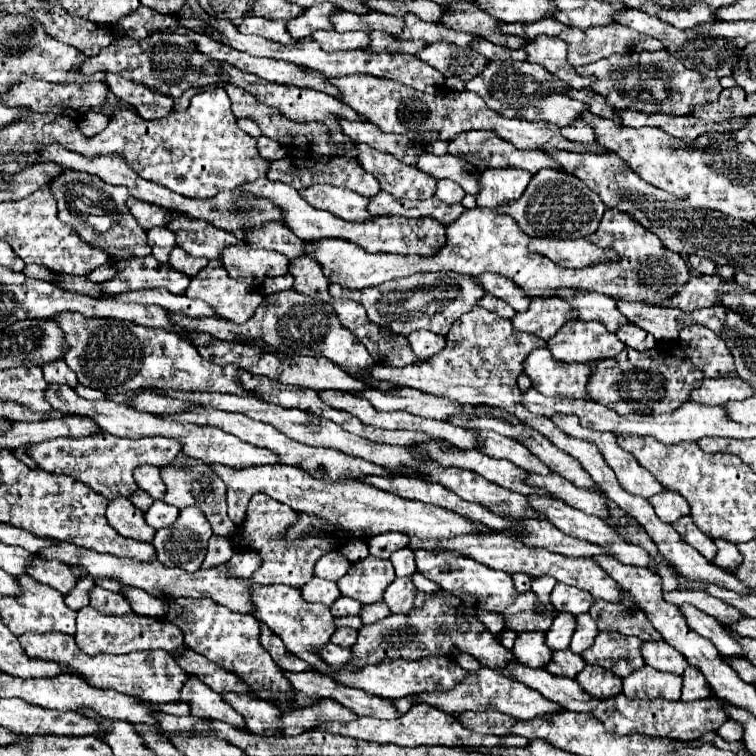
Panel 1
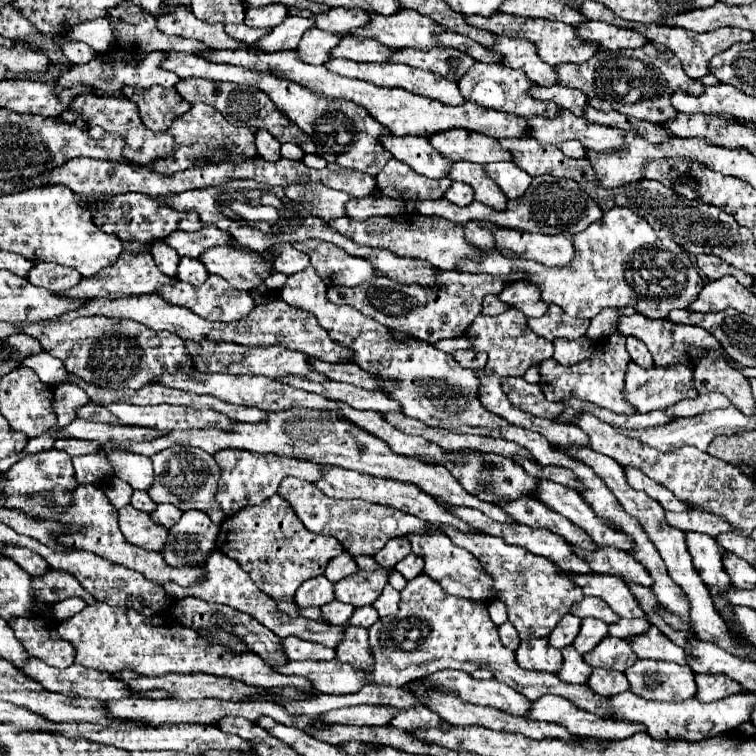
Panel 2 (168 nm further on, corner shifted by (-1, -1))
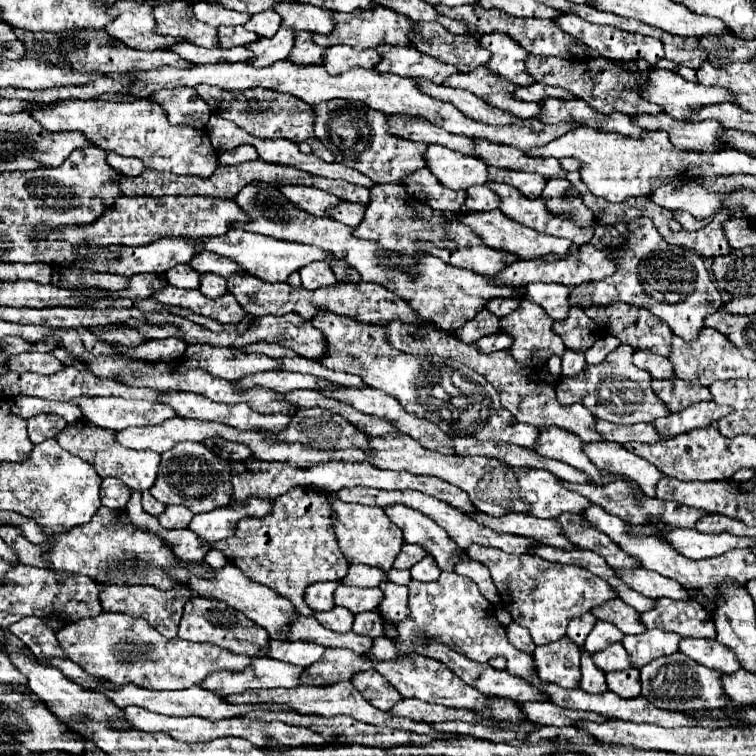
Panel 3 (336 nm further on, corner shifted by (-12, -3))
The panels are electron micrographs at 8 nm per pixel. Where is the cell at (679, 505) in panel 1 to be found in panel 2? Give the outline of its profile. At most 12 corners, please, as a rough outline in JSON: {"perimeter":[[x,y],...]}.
{"perimeter":[[701,510],[665,512],[683,532],[717,538],[733,532],[725,520]]}

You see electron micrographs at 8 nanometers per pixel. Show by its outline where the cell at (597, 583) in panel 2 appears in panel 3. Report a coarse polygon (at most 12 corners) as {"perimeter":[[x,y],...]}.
{"perimeter":[[658,598],[640,612],[646,628],[716,638],[706,610],[692,600]]}

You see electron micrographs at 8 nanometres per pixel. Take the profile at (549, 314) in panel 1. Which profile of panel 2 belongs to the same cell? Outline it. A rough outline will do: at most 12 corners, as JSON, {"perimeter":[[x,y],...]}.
{"perimeter":[[559,306],[529,318],[537,336],[577,340],[589,320],[571,318]]}

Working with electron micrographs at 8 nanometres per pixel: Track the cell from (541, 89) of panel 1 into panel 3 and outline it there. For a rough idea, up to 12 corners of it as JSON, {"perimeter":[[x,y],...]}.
{"perimeter":[[480,66],[444,82],[522,120],[540,114],[538,102],[514,98],[518,88]]}

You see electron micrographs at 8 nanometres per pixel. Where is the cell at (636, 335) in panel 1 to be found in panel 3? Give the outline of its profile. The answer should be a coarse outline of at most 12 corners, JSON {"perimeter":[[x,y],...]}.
{"perimeter":[[636,350],[632,362],[652,378],[672,378],[672,364],[650,350]]}

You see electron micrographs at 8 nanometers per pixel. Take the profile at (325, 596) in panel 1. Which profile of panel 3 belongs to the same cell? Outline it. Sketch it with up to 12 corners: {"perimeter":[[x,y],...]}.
{"perimeter":[[338,582],[308,586],[306,604],[316,610],[332,610]]}

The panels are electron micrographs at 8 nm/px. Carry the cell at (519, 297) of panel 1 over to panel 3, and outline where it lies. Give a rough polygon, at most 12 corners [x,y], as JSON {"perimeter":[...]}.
{"perimeter":[[534,282],[524,298],[542,306],[554,320],[568,316],[570,288]]}

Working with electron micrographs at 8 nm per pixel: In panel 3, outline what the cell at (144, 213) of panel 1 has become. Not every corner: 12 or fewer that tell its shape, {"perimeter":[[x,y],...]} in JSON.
{"perimeter":[[118,196],[88,226],[50,234],[146,246],[212,238],[248,216],[232,200]]}

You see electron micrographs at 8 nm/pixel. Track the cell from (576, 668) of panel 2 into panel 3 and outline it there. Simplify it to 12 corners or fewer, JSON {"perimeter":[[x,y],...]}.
{"perimeter":[[582,650],[580,688],[600,694],[606,688],[604,672]]}

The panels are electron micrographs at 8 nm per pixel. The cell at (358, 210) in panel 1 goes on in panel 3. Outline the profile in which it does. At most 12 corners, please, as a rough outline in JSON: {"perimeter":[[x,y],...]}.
{"perimeter":[[280,186],[298,208],[328,216],[340,198],[310,186]]}

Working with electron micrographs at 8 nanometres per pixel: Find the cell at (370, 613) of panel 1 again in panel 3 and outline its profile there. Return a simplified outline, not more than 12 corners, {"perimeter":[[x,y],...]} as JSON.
{"perimeter":[[378,612],[356,614],[352,630],[378,638],[384,624]]}

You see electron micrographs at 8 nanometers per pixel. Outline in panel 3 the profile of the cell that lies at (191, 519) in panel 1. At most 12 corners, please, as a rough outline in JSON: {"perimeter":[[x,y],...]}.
{"perimeter":[[252,498],[196,514],[190,530],[214,544],[236,532],[246,516],[266,516],[270,502]]}

